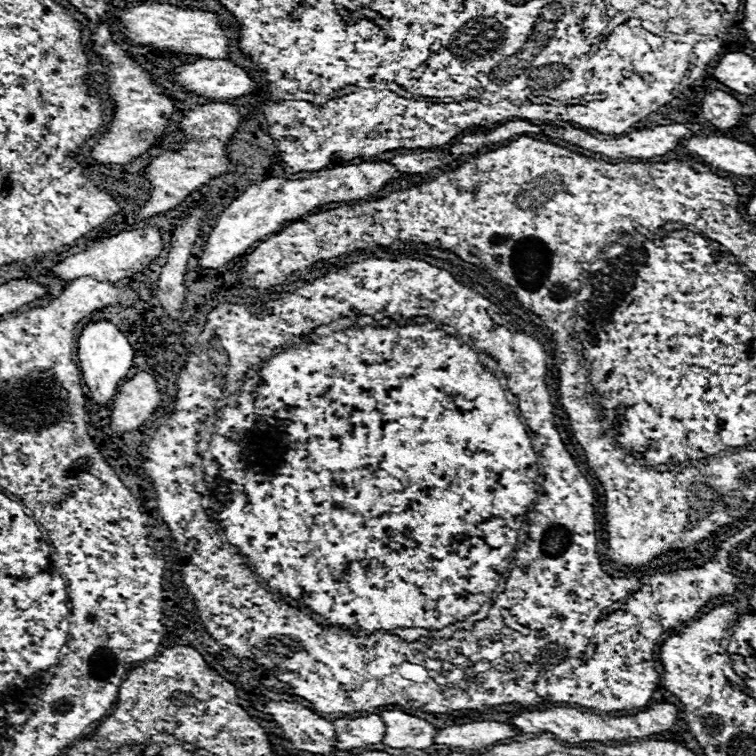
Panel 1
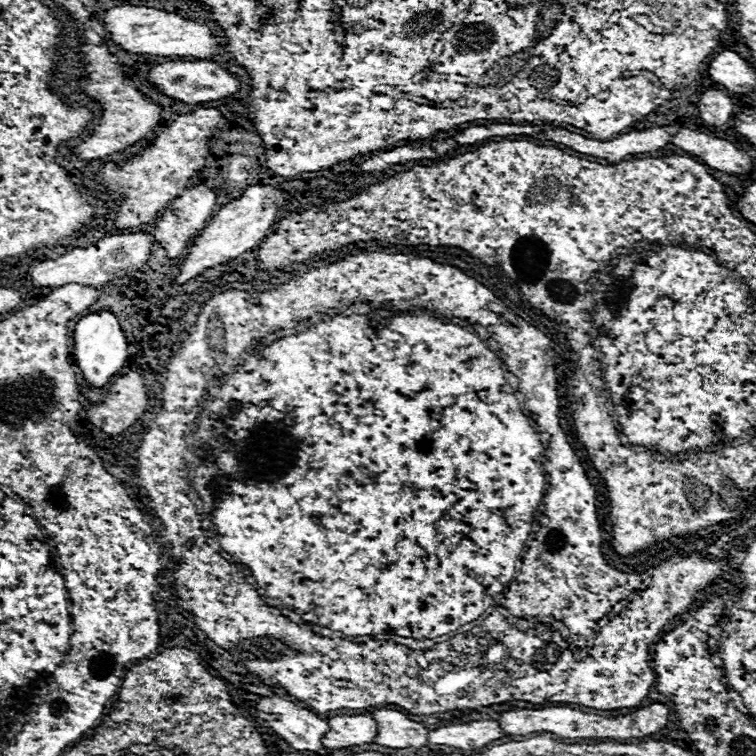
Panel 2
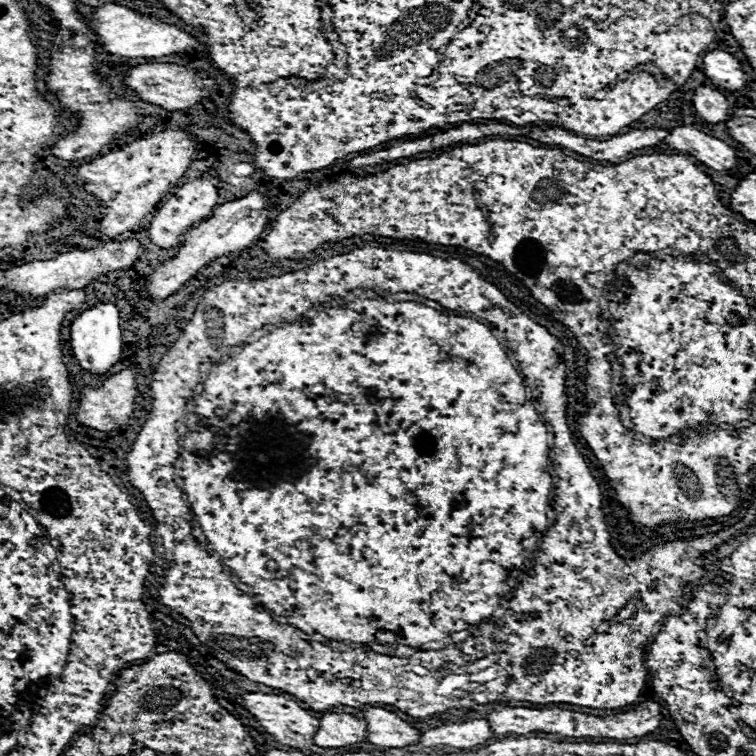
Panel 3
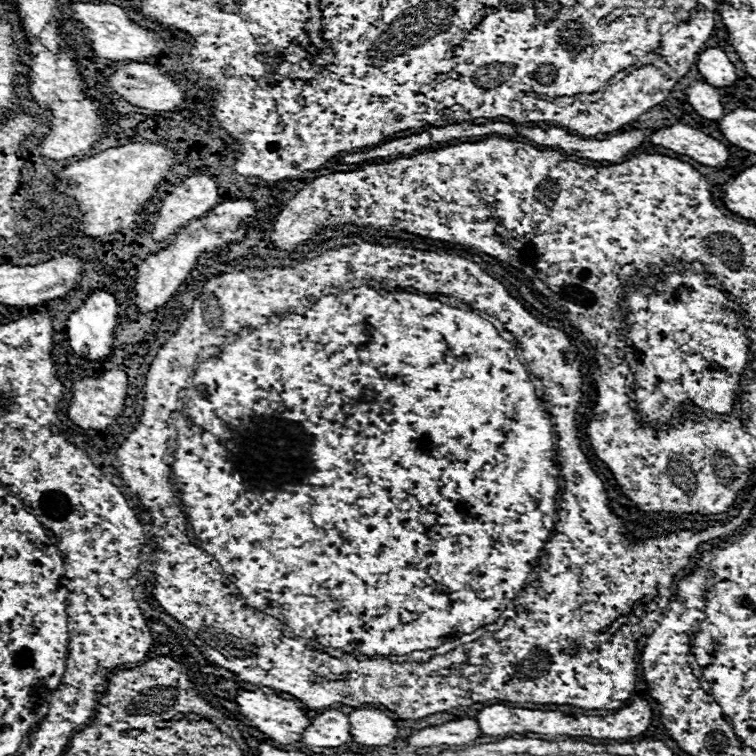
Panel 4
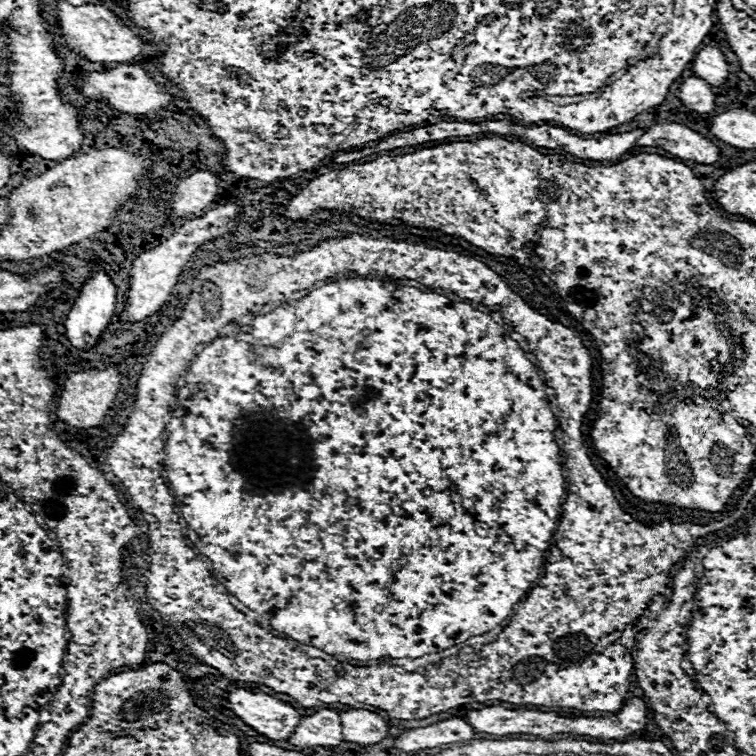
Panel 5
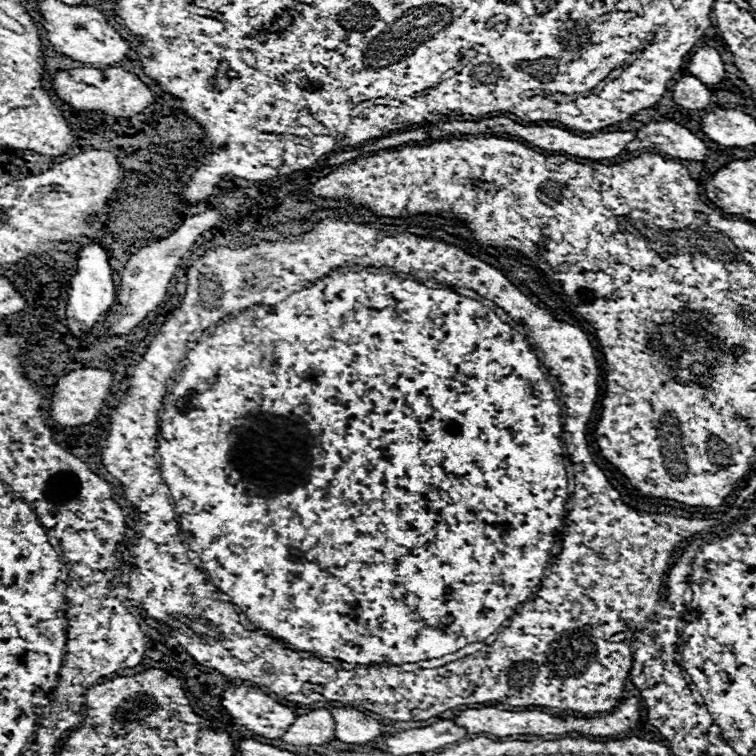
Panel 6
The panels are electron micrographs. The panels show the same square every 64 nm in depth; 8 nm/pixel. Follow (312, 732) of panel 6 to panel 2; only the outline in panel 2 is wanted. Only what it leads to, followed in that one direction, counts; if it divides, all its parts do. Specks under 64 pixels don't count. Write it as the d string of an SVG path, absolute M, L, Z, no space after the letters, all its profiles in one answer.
M370 714L364 716L334 716L328 720L330 732L324 736L324 746L330 750L342 750L350 746L362 746L374 742L378 724Z

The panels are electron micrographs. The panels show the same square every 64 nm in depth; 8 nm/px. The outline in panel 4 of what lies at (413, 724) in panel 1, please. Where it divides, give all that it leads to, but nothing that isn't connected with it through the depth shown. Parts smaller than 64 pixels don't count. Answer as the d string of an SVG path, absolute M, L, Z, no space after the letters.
M354 710L348 714L352 722L352 738L364 746L388 746L400 740L400 728L396 720L386 716L382 710Z

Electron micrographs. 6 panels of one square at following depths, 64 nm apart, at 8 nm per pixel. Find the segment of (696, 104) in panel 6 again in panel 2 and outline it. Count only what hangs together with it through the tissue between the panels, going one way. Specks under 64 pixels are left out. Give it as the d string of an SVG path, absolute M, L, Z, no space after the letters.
M706 90L698 100L700 116L716 128L726 126L734 120L734 102L730 96L726 96L722 90Z

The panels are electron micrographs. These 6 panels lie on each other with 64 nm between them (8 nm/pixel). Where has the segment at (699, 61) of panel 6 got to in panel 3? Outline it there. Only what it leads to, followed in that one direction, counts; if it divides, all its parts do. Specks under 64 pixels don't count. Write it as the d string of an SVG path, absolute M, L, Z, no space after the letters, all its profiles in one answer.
M724 50L708 52L702 60L702 70L716 86L722 86L726 90L742 90L750 80L740 62Z

